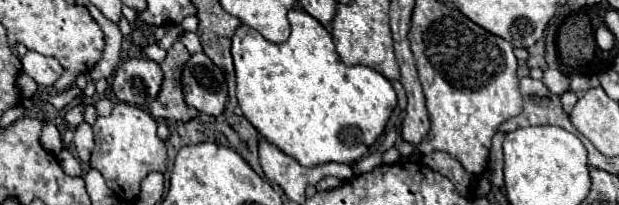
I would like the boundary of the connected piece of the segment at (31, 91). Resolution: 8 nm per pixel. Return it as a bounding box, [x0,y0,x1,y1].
[16,70,38,98]

